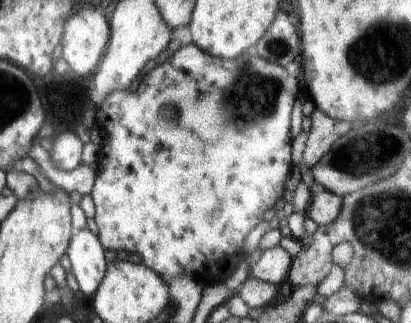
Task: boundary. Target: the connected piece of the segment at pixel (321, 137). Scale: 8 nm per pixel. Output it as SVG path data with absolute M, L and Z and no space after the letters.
M316 107L310 117L312 127L303 152L303 160L299 164L303 168L315 166L322 156L327 154L335 140L351 130L351 122L332 119Z

